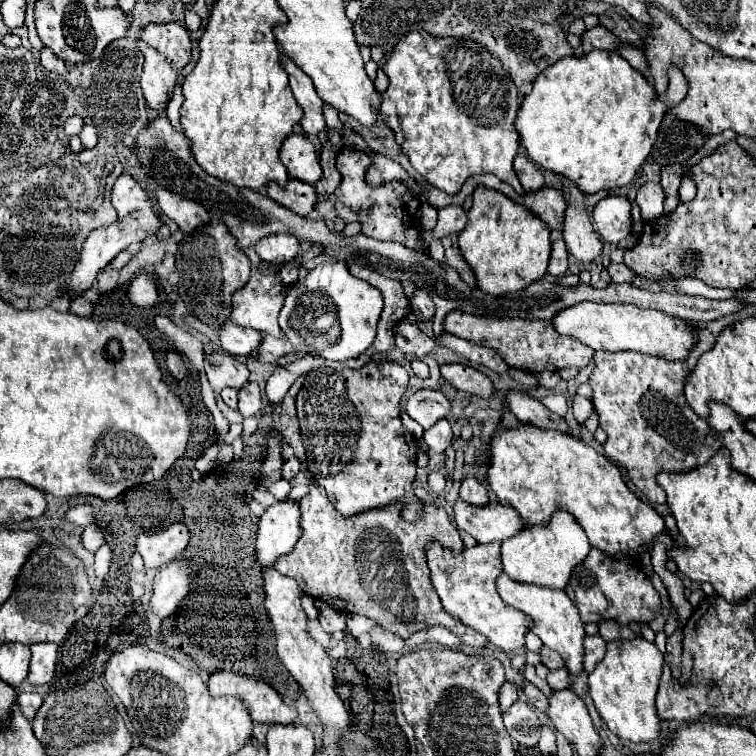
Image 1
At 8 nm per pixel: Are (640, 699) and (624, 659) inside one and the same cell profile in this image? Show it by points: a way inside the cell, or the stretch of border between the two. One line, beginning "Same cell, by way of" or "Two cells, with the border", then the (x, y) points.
Same cell, by way of (636, 675)

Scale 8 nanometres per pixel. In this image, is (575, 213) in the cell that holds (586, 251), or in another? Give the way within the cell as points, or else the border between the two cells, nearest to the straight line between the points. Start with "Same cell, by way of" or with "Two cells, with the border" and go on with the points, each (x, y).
Same cell, by way of (582, 232)

